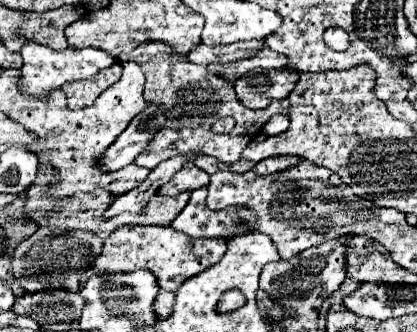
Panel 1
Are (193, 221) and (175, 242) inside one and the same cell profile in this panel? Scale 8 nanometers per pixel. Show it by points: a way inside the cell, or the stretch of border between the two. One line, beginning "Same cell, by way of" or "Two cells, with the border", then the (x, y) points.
Two cells, with the border (171, 225), (177, 232), (185, 233), (190, 237), (223, 237), (226, 240)

